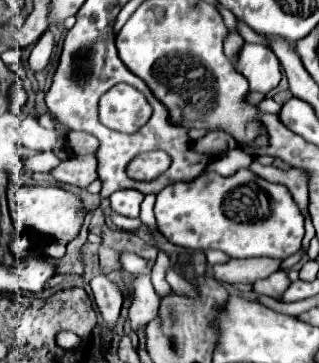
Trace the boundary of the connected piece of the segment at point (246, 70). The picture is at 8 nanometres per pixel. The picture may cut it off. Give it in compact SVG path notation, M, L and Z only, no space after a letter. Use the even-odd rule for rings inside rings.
M248 44L240 48L234 60L236 70L250 82L252 92L268 94L274 90L282 78L280 62L274 52L262 44Z

